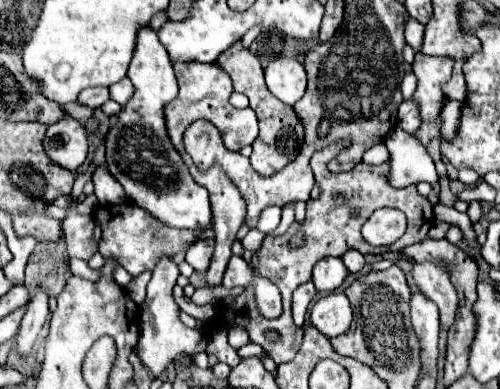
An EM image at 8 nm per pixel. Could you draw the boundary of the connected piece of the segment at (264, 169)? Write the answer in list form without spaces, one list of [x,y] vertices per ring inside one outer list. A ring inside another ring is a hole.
[[[235,42],[231,48],[227,48],[227,52],[223,52],[223,56],[219,56],[217,64],[231,76],[233,90],[241,92],[249,98],[249,108],[257,116],[259,136],[253,142],[251,166],[261,176],[271,176],[271,174],[279,172],[283,166],[287,166],[297,156],[299,146],[303,142],[303,124],[295,116],[293,108],[287,108],[287,104],[283,104],[281,100],[275,100],[275,96],[271,96],[271,92],[267,92],[259,58],[251,50],[247,50],[241,42]]]

